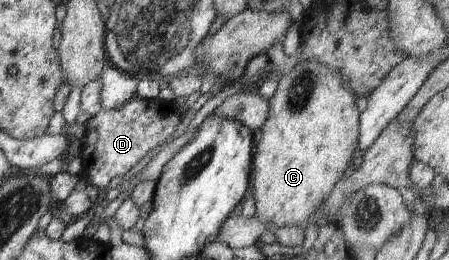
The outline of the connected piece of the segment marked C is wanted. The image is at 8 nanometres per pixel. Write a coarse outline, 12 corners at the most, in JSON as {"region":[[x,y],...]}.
{"region":[[299,61],[252,157],[259,222],[307,226],[359,153],[337,72]]}

